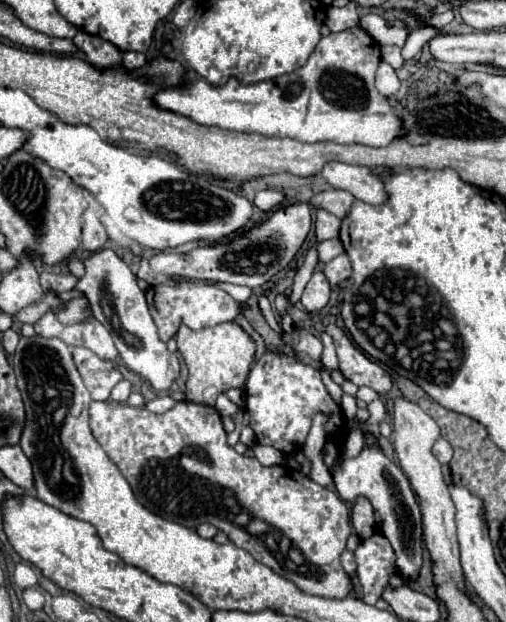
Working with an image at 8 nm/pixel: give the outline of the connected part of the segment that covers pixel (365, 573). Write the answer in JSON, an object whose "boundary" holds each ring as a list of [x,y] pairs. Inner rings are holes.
{"boundary":[[[374,534],[356,548],[358,580],[362,584],[362,600],[376,604],[382,590],[388,588],[388,580],[398,572],[396,554],[384,534]]]}

